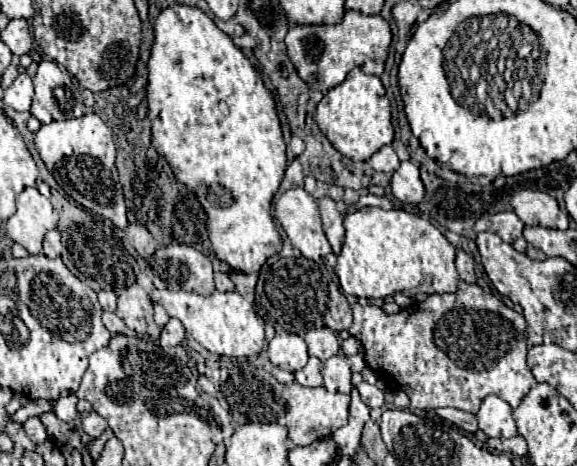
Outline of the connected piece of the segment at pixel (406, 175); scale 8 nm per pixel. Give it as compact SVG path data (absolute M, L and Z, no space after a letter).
M412 161L400 163L400 167L392 175L390 187L392 195L402 203L416 205L424 199L424 185L420 181L419 167L416 167Z

